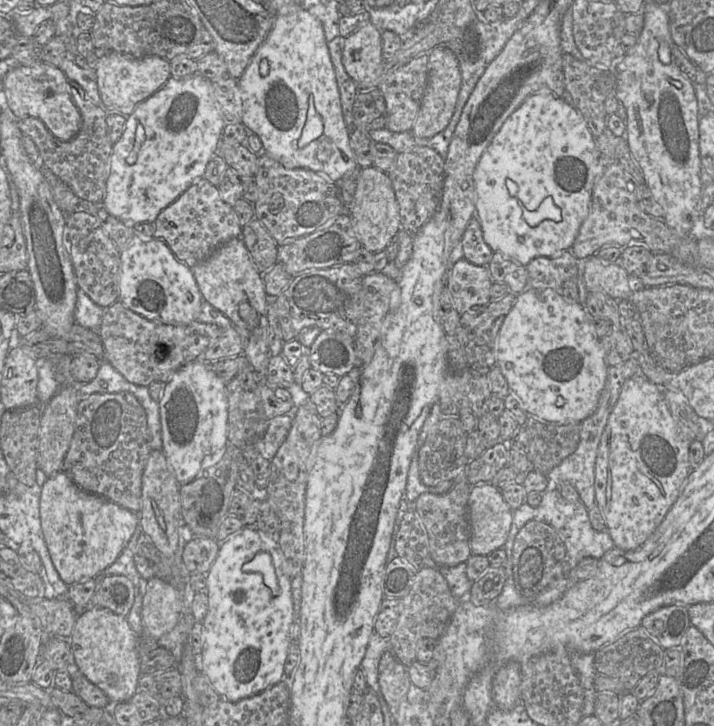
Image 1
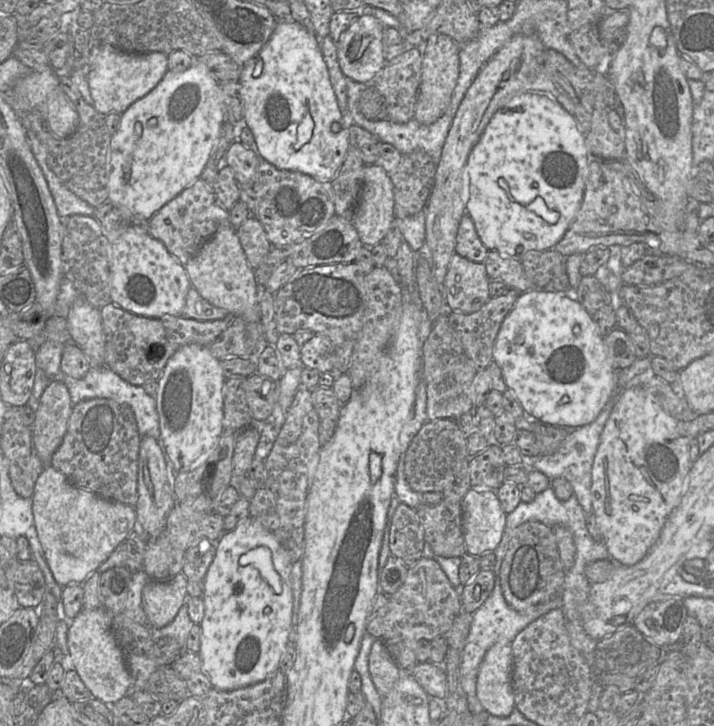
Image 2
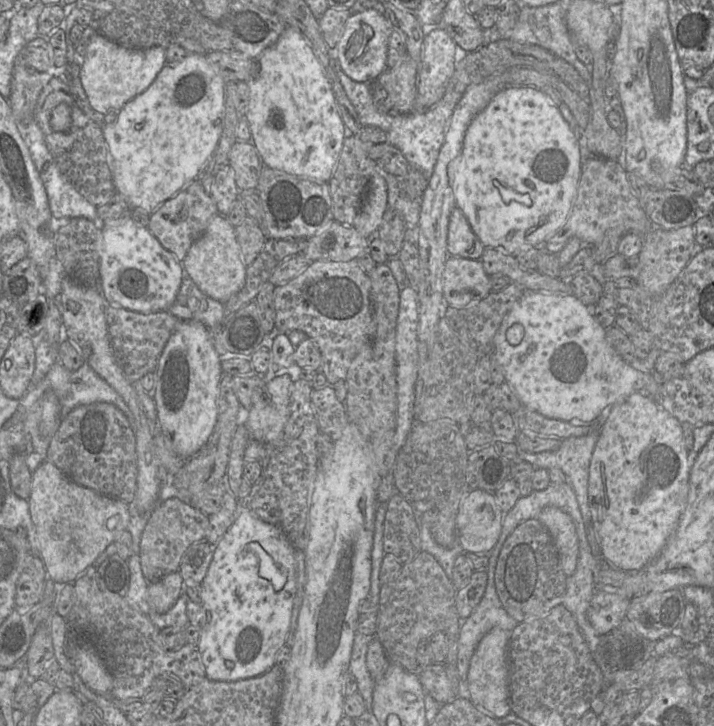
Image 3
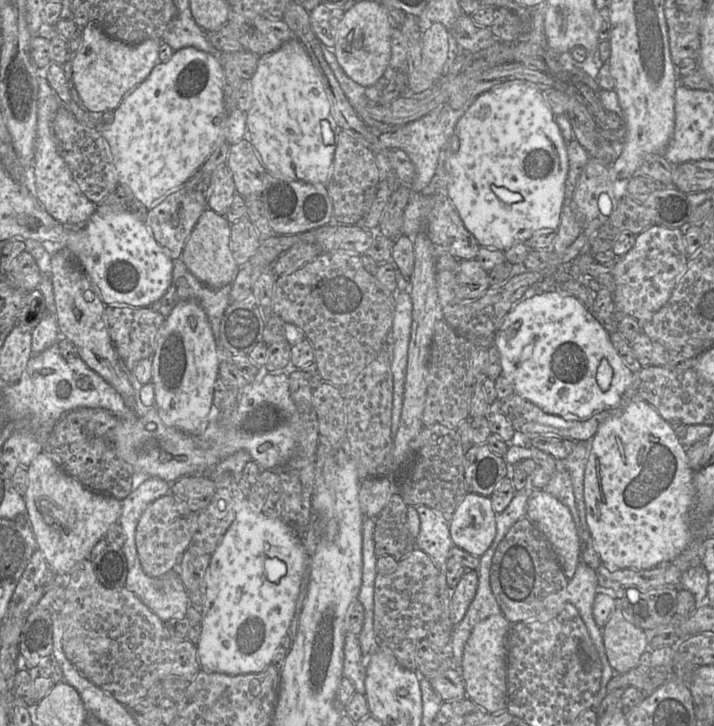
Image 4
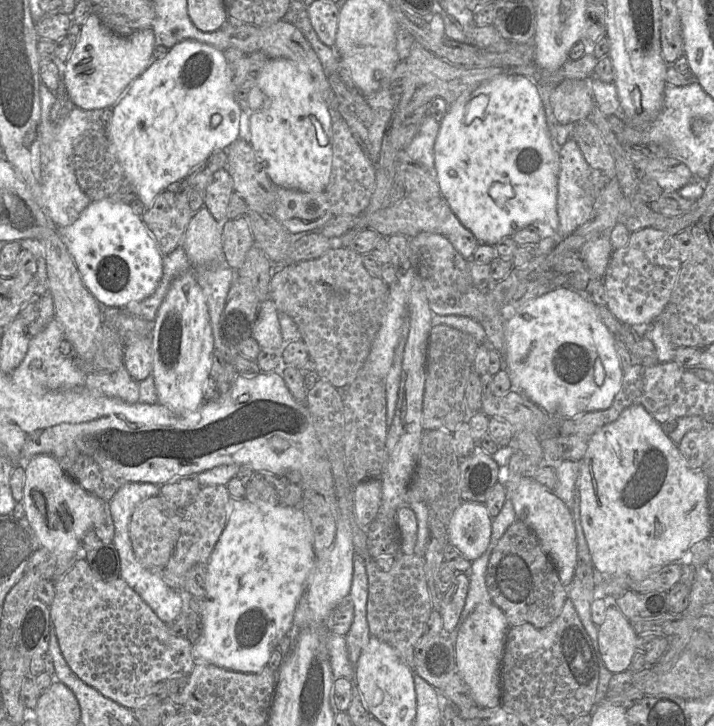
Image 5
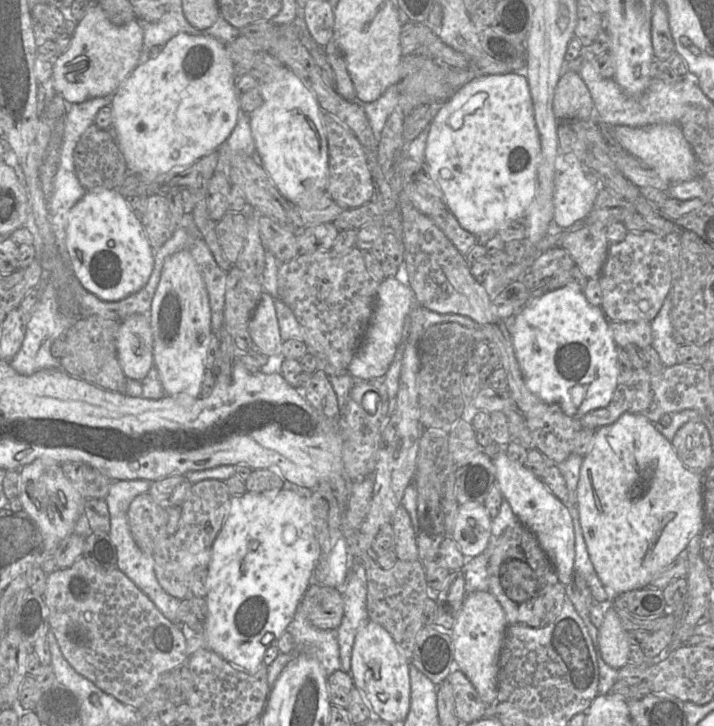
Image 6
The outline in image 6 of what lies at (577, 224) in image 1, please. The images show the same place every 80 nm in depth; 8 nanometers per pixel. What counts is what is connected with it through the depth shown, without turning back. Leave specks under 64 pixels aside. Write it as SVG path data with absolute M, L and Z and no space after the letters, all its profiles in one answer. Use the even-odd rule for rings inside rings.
M524 74L479 75L445 102L428 126L425 163L459 224L477 238L497 234L507 223L523 218L536 193L541 159L532 98Z

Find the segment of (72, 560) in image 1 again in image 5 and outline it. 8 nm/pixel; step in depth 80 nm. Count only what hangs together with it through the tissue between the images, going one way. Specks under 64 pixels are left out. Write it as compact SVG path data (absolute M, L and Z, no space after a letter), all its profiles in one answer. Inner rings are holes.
M37 454L26 463L24 469L22 504L41 546L53 554L77 552L84 534L102 521L107 503L83 489L52 455Z

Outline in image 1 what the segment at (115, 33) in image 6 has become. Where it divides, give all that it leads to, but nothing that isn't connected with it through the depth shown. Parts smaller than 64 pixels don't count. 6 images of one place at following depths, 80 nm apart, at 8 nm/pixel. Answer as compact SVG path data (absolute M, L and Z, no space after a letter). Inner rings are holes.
M107 52L100 57L94 70L97 77L98 90L105 110L107 112L118 112L125 117L130 115L141 102L160 90L171 77L170 63L162 57L147 56L143 58L132 58L116 52Z

